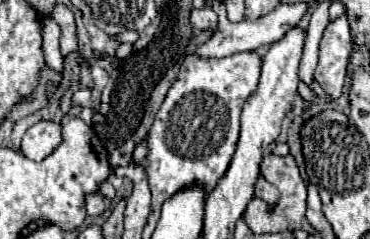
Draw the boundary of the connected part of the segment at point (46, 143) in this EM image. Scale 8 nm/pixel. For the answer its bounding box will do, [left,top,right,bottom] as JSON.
[21,122,61,160]

